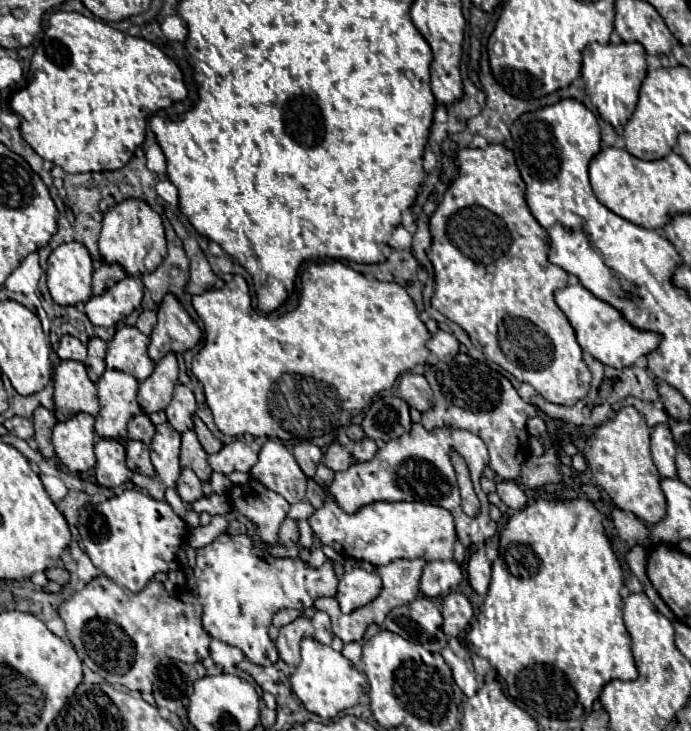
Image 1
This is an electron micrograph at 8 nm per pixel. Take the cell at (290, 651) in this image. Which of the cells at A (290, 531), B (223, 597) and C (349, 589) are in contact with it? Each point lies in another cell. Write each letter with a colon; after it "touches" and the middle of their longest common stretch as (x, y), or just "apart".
A: apart
B: touches (277, 650)
C: apart

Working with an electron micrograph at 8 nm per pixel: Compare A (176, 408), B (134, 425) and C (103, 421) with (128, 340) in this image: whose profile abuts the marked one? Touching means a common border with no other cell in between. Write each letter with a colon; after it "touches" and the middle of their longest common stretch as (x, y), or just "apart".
A: apart
B: apart
C: touches (125, 372)

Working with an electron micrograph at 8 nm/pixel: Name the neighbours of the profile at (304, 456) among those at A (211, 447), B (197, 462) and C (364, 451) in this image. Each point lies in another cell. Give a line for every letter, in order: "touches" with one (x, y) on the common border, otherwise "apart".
A: apart
B: apart
C: apart

